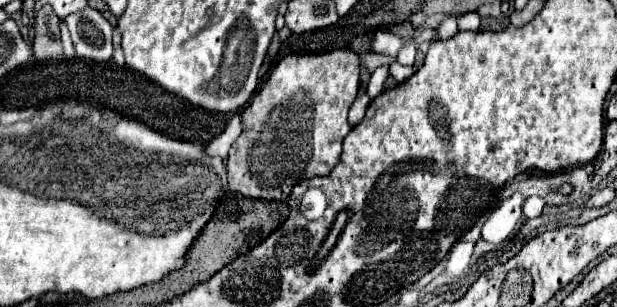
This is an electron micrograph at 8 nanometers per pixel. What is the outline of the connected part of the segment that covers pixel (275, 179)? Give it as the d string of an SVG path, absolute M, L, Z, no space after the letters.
M334 49L318 55L286 55L272 69L268 83L252 97L242 111L242 133L230 149L226 161L228 189L252 199L286 201L292 187L316 175L326 177L340 161L342 141L352 129L348 123L348 109L356 99L360 87L358 53L350 49Z

